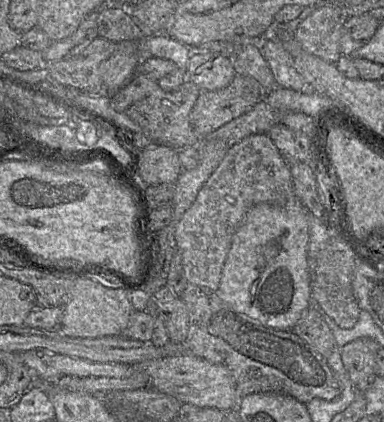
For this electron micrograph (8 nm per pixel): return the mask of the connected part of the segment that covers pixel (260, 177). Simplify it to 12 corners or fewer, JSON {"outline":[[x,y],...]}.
{"outline":[[267,133],[230,147],[175,228],[188,283],[216,291],[247,211],[285,205]]}

